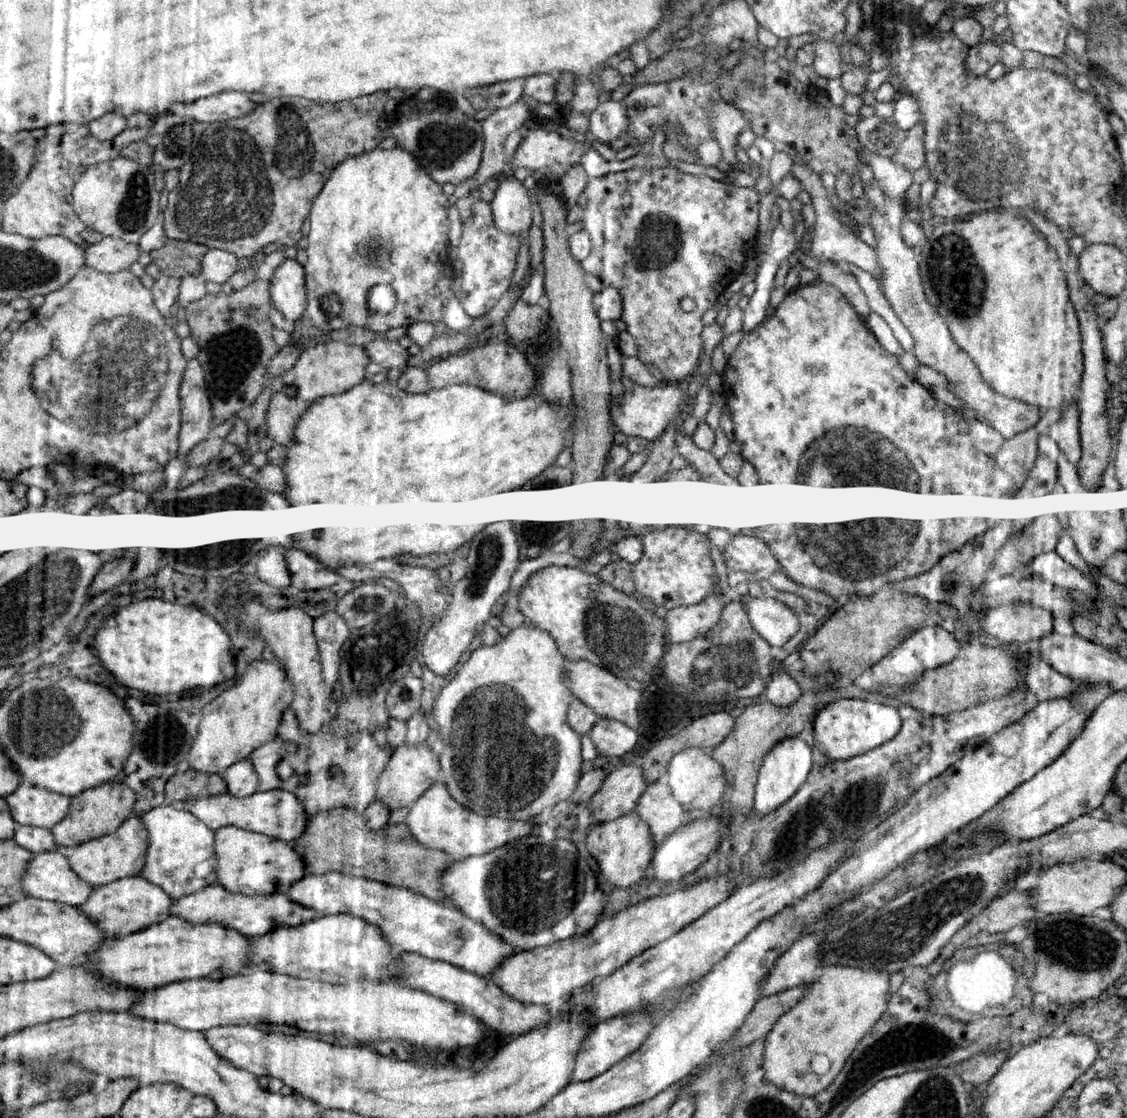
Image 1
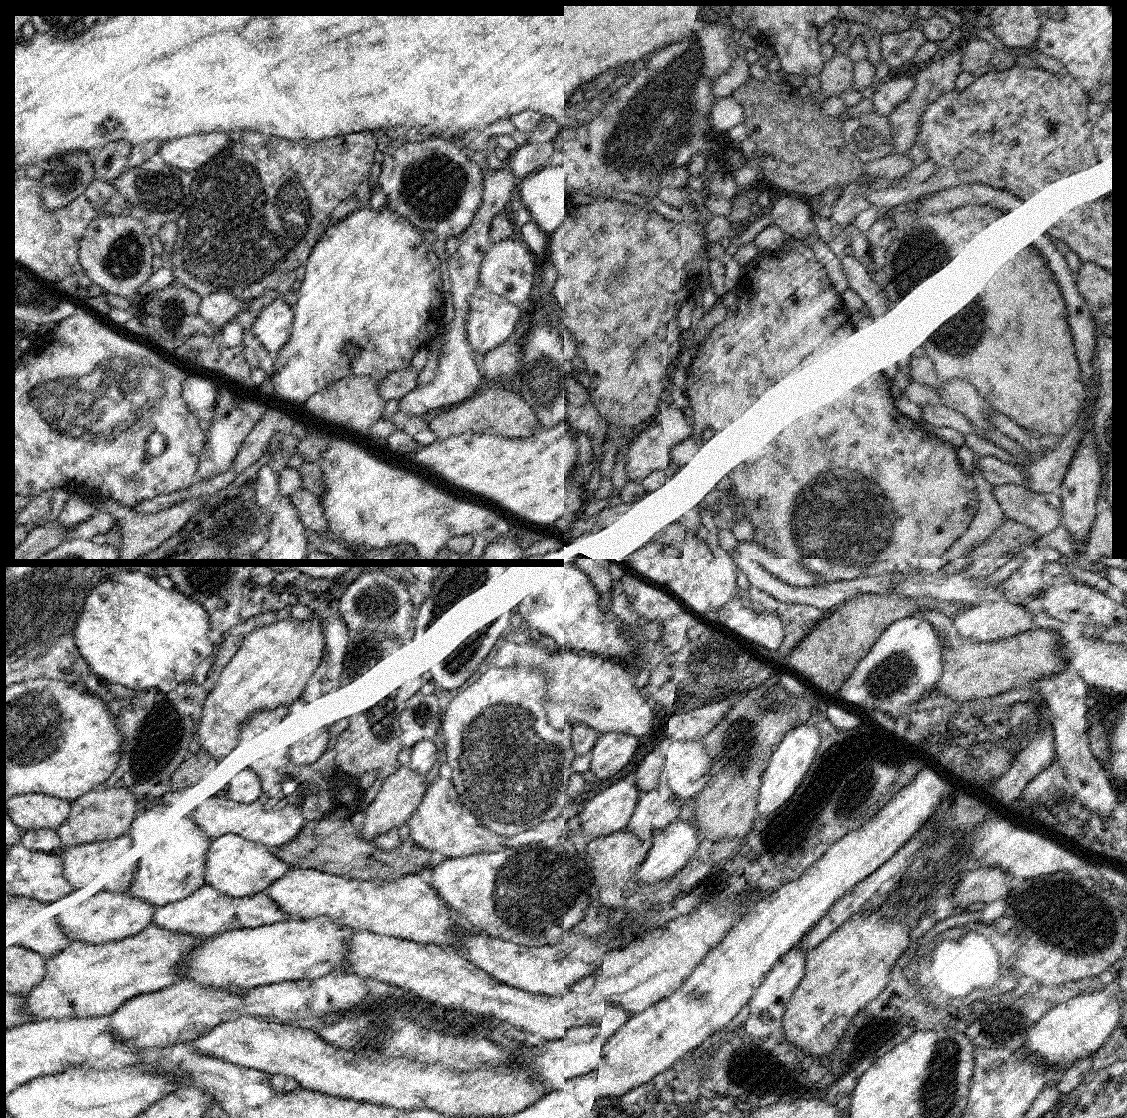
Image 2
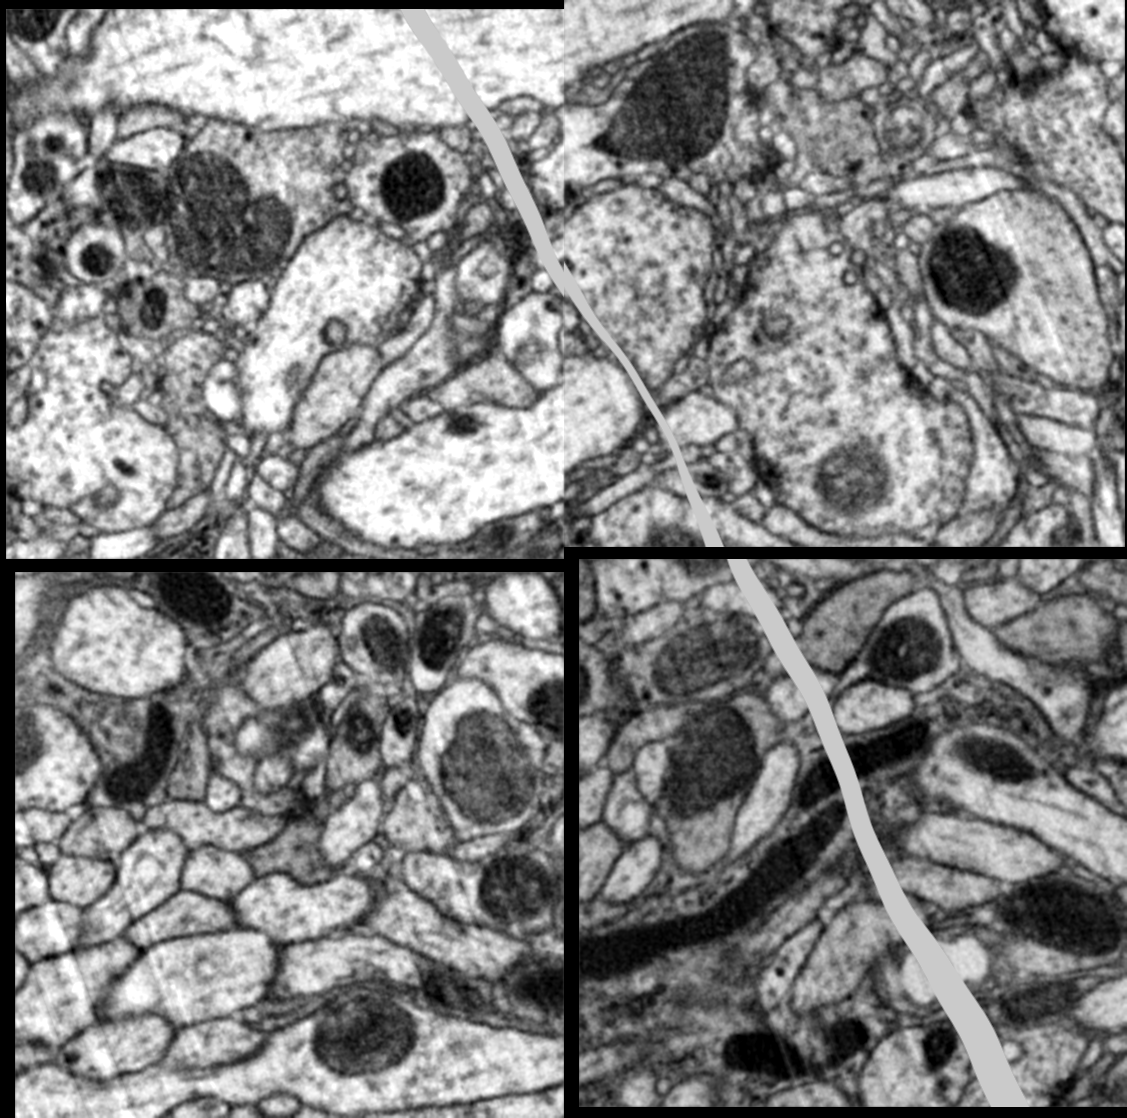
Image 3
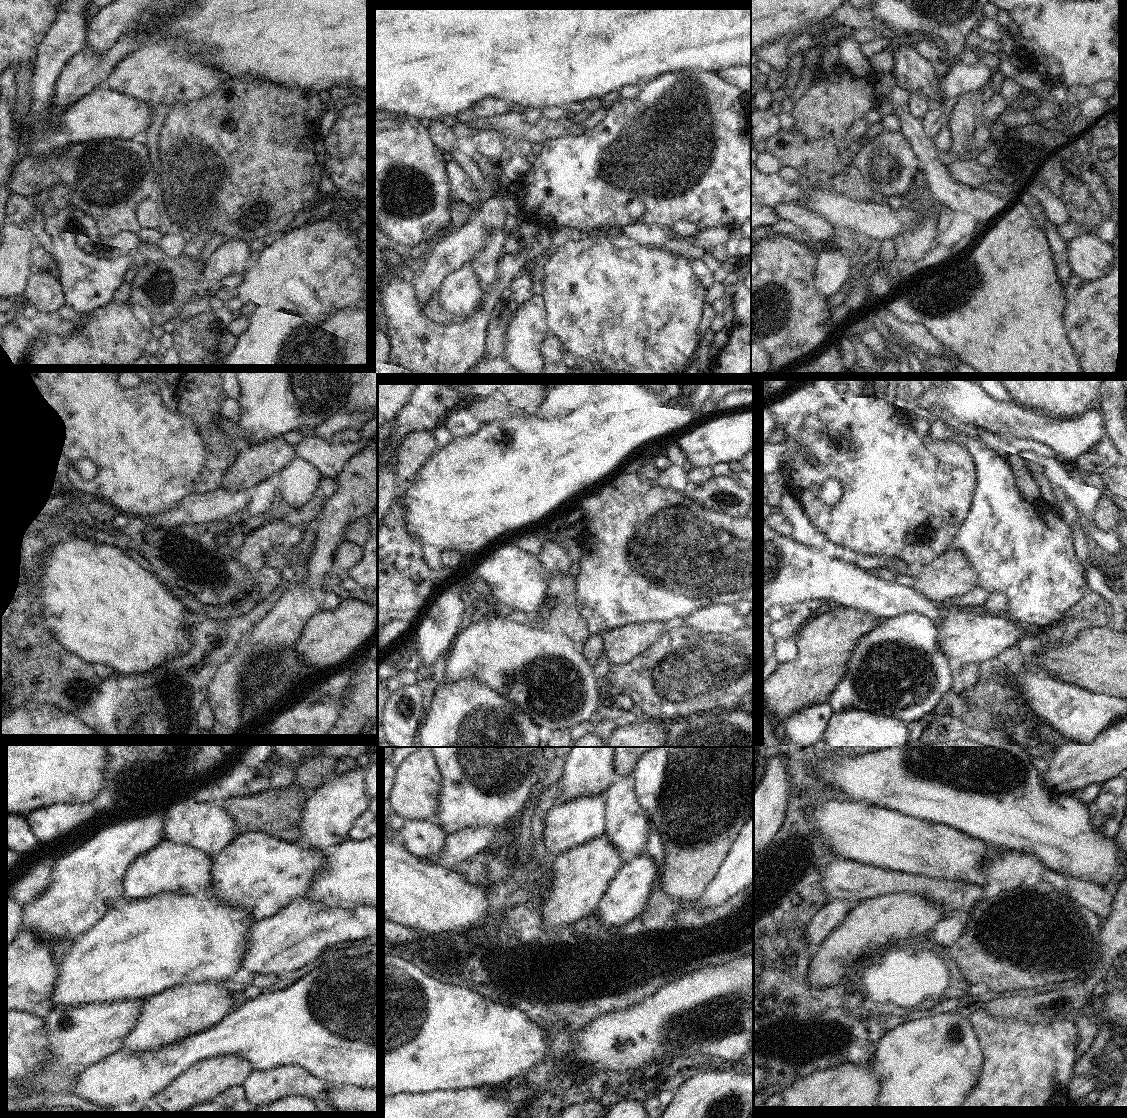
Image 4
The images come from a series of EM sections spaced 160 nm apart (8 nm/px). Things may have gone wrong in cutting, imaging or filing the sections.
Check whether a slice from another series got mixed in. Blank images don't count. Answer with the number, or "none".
none

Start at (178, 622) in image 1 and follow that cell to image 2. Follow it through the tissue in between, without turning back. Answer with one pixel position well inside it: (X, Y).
(131, 631)

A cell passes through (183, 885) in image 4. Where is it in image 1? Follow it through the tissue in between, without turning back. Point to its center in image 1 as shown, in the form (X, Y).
(255, 918)

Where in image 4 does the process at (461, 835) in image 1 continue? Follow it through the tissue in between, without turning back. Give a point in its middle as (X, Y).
(417, 793)

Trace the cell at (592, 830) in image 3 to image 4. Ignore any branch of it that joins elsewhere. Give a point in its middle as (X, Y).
(580, 879)

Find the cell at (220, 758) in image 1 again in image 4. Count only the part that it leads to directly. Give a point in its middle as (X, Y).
(339, 643)

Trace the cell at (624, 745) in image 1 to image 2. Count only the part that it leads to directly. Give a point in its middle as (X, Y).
(613, 751)

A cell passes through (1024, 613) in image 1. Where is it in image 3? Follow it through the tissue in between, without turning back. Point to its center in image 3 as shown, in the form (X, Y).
(997, 603)

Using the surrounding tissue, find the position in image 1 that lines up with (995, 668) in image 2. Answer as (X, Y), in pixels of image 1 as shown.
(1000, 678)

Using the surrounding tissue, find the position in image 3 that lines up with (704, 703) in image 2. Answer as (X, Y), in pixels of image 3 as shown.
(690, 703)

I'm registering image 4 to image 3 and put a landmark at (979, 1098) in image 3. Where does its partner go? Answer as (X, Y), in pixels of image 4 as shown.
(990, 1096)

